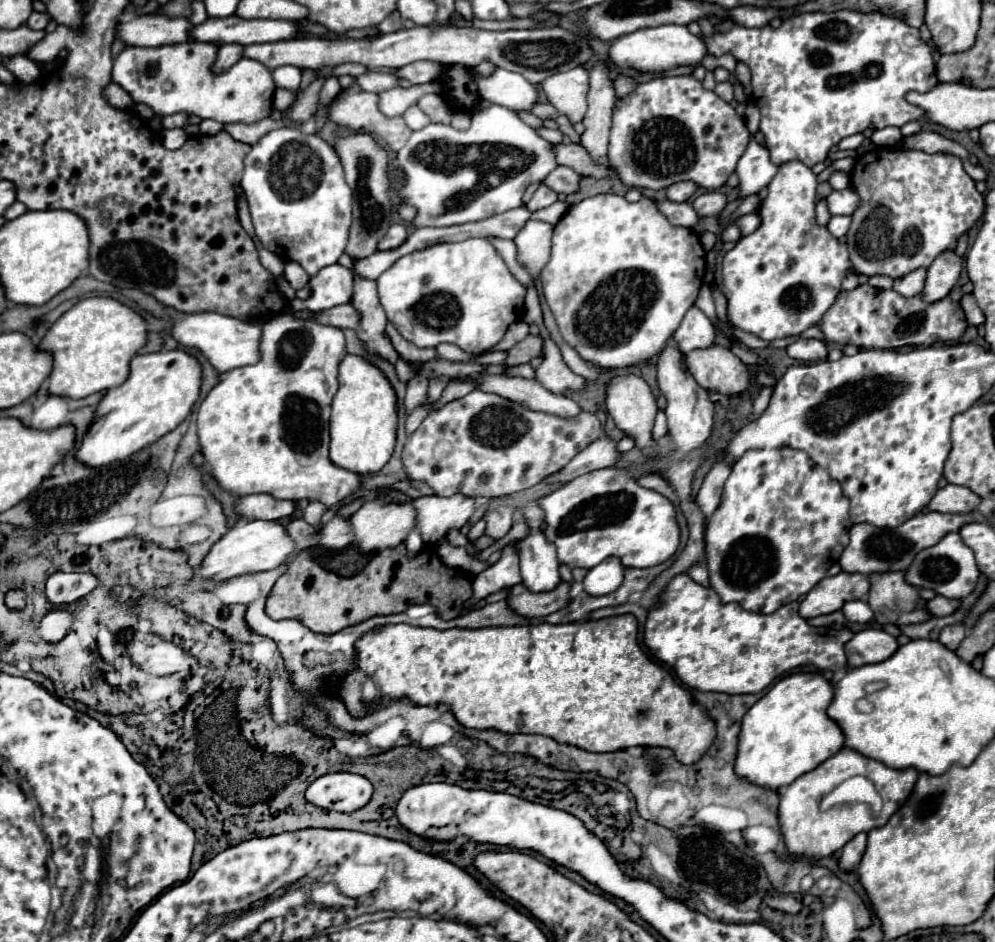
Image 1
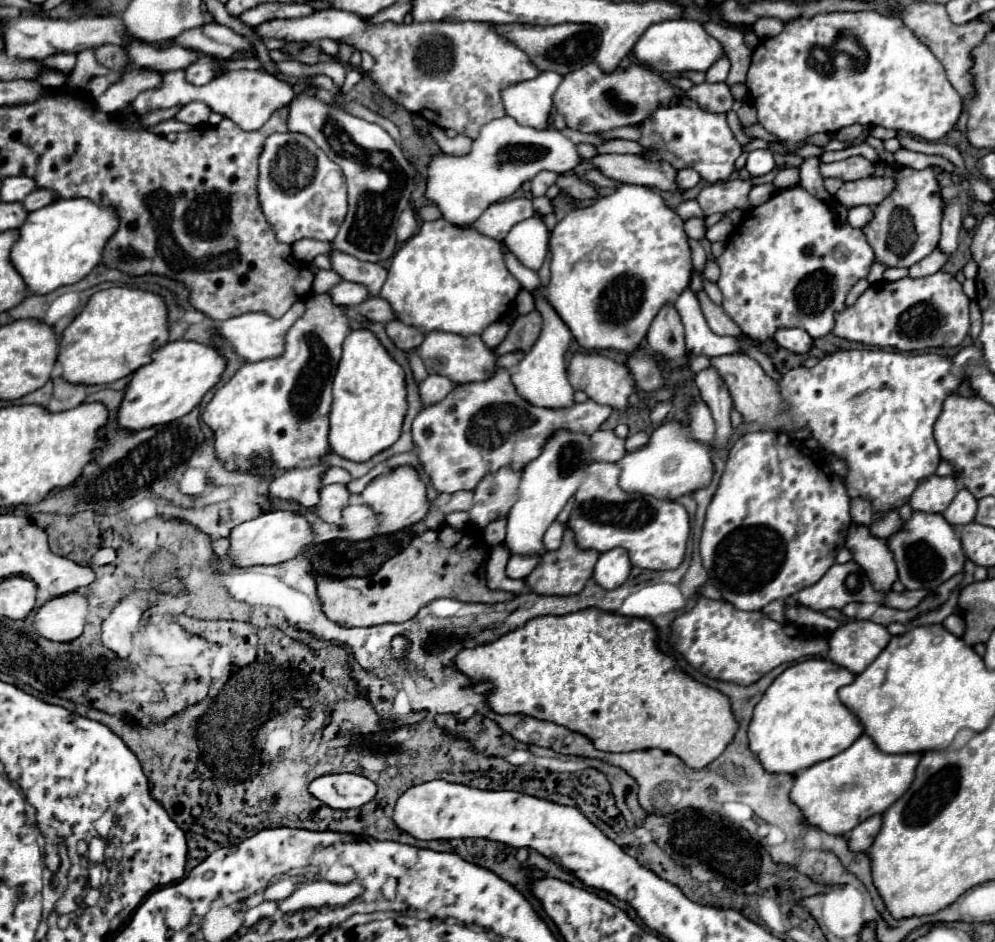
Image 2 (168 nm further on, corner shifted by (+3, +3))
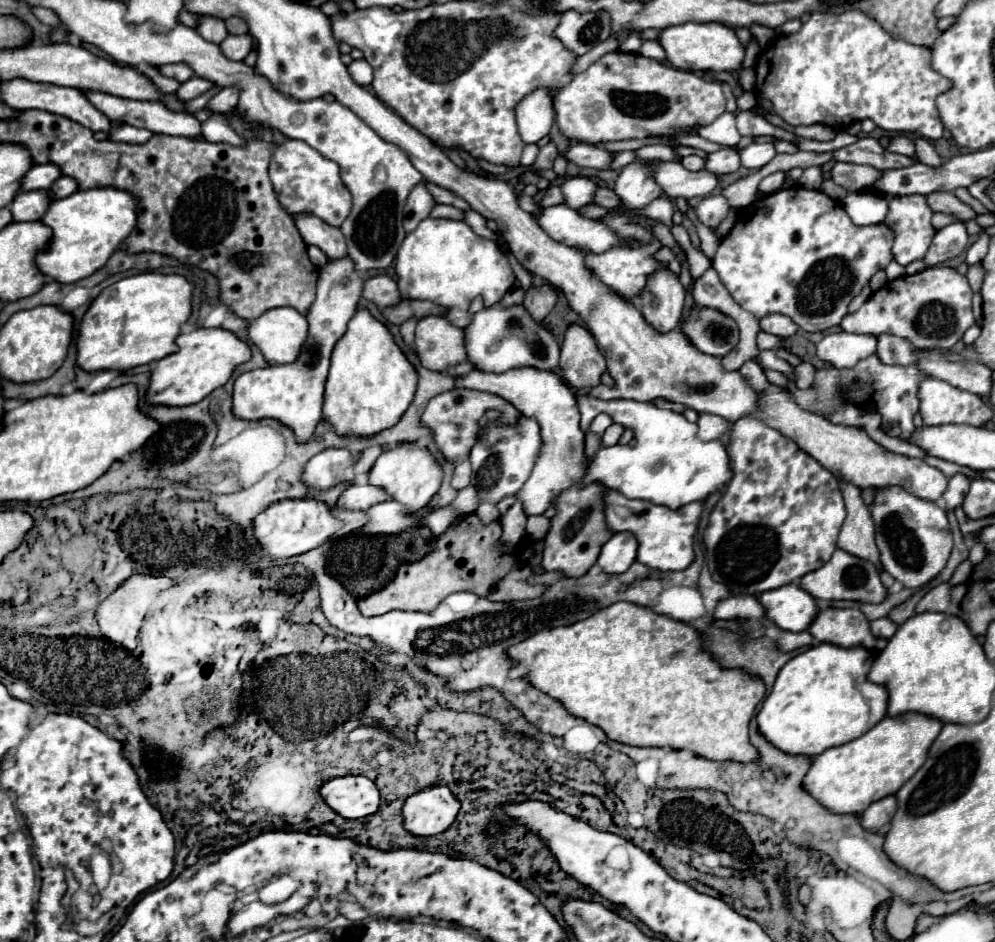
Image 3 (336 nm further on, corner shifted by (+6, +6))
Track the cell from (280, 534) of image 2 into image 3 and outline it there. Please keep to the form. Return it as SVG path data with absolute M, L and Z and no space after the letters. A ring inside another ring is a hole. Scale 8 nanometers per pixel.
M298 498L278 500L276 504L268 506L262 514L256 516L254 520L256 540L260 542L264 554L270 558L288 558L304 554L324 544L336 530L342 528L342 522L334 518L332 510L334 510L332 506L320 500L298 500Z

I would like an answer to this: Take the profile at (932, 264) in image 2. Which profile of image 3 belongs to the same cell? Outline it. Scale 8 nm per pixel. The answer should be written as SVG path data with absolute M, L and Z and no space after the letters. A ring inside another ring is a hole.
M962 222L948 224L946 228L936 232L924 262L928 266L936 266L936 264L940 264L944 260L950 260L950 258L956 258L958 254L962 254L966 250L966 246L968 246L966 226Z

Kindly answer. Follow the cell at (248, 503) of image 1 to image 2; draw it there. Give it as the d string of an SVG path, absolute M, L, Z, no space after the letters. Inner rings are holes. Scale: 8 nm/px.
M321 463L283 471L281 475L269 481L267 493L273 499L295 501L303 507L315 507L315 503L319 501L319 487L321 487L321 477L325 471L327 467Z

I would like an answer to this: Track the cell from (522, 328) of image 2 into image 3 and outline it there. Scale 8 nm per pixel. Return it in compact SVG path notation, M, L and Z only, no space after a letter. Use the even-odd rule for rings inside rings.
M544 284L544 286L532 286L528 292L526 292L526 298L524 298L524 308L528 308L528 312L534 316L536 322L542 322L554 308L558 300L558 290L550 284Z

